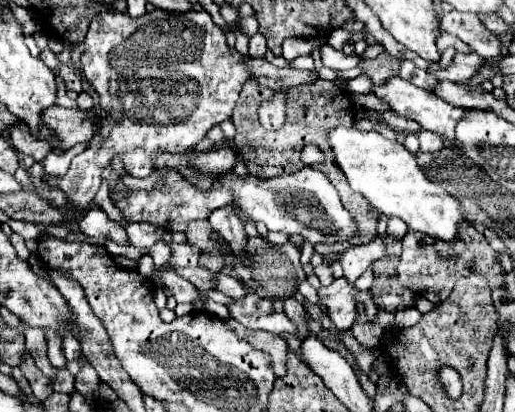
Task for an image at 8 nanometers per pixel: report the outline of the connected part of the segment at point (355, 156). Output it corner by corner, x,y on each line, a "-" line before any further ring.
334,128
328,134
328,140
352,190
364,194
382,214
398,216
408,224
410,230
430,234
432,238
444,242
454,242
458,238
458,228
462,222
466,222
460,202
438,184
428,180
416,156
408,152
404,144
386,140
376,130
360,132
356,128

